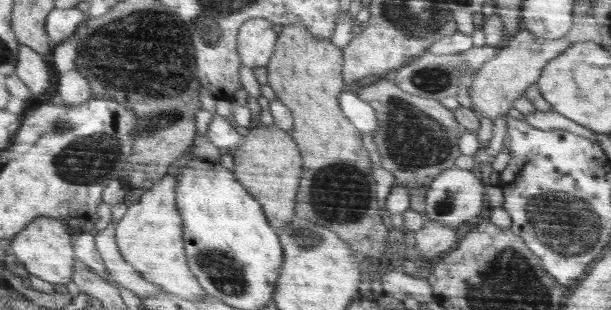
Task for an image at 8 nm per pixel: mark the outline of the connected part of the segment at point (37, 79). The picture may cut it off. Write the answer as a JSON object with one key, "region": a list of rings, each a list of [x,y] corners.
{"region":[[[21,44],[21,47],[17,74],[32,89],[34,96],[40,96],[52,86],[52,70],[50,70],[52,60],[26,44]]]}

